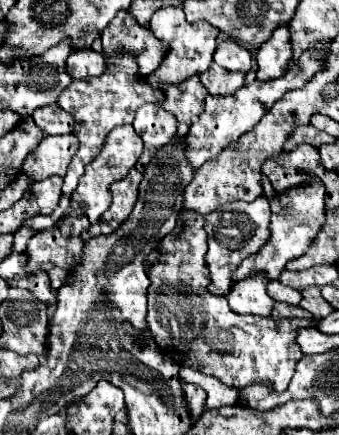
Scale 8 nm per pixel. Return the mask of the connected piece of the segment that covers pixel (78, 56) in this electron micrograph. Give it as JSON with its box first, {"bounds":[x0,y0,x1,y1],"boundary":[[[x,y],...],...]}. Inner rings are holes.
{"bounds":[67,49,105,79],"boundary":[[[93,49],[89,51],[73,51],[67,61],[67,73],[73,79],[85,79],[85,77],[95,77],[105,71],[105,57]]]}

